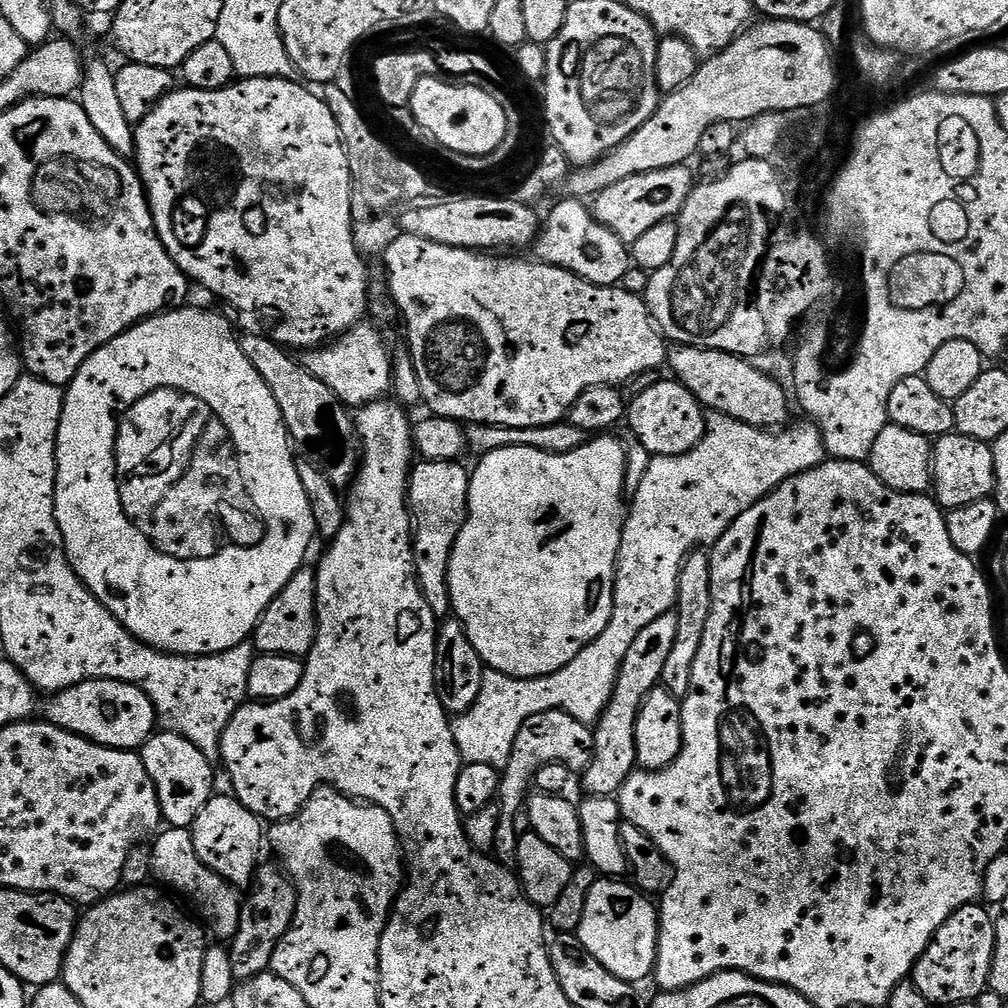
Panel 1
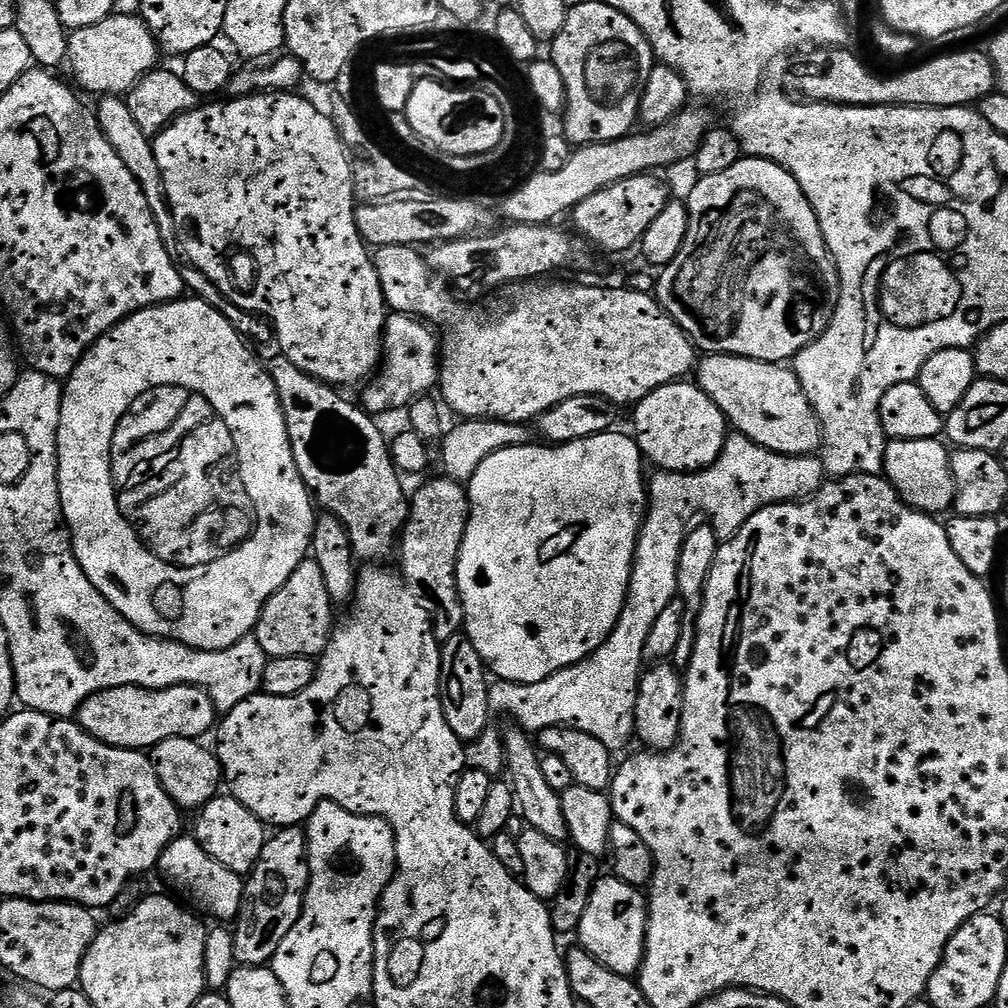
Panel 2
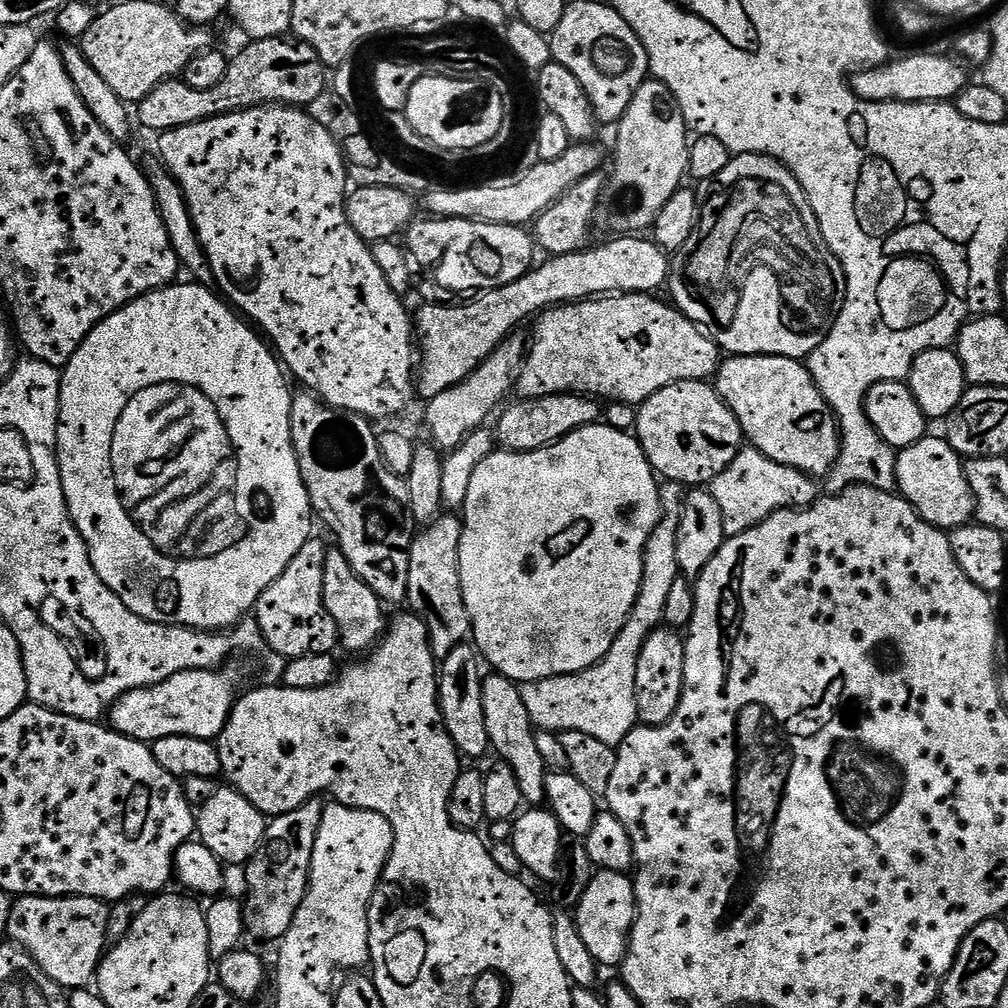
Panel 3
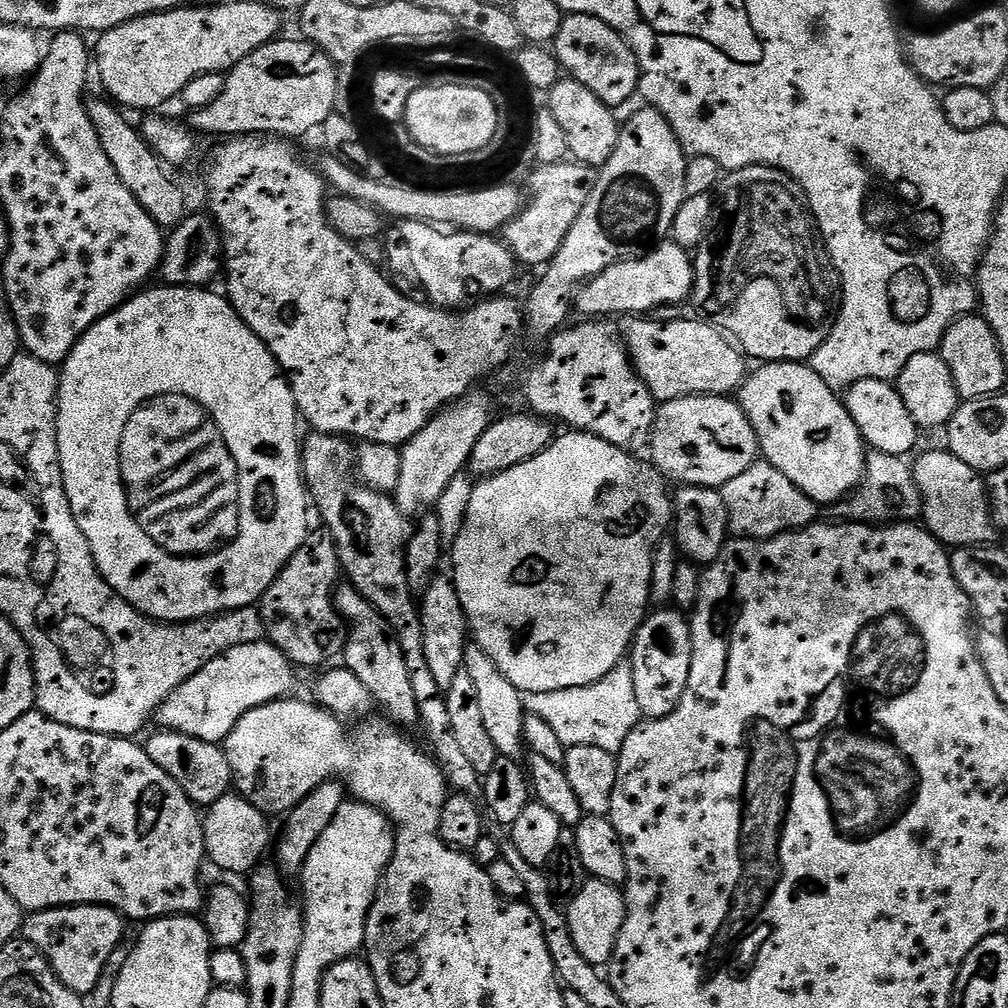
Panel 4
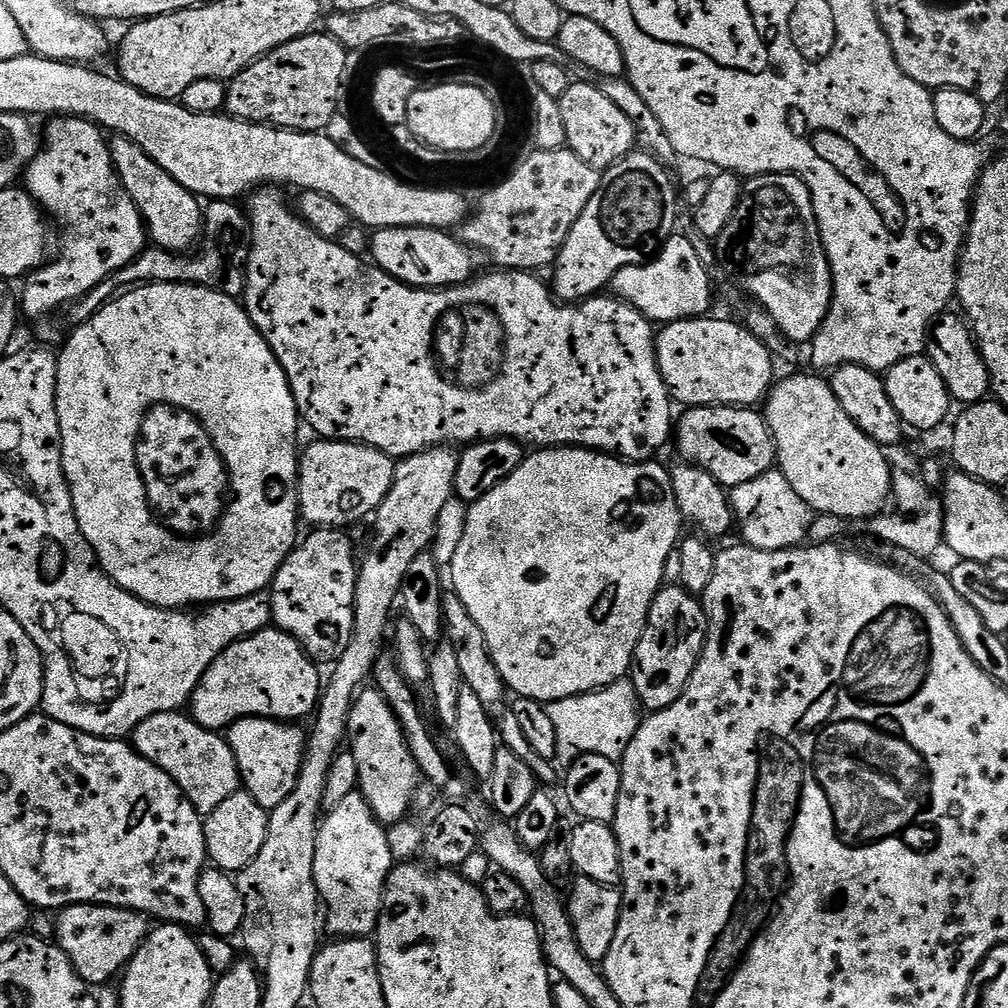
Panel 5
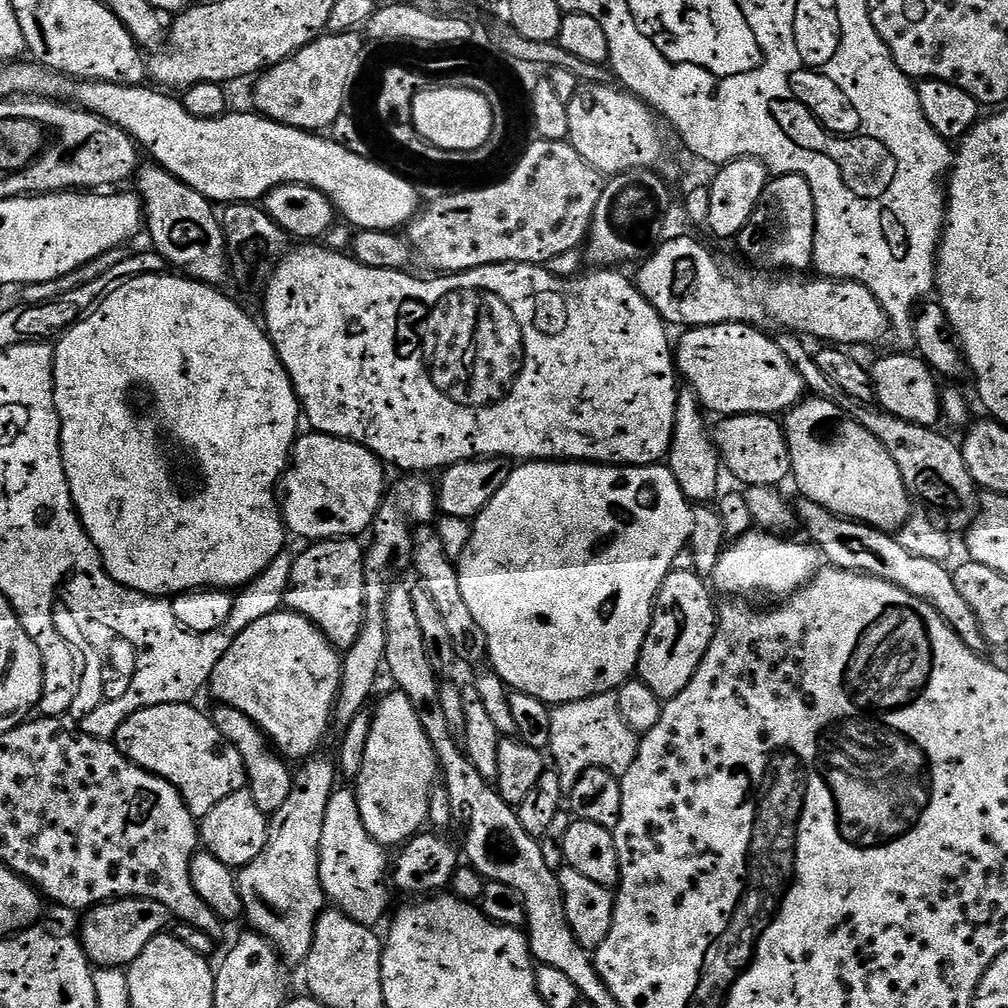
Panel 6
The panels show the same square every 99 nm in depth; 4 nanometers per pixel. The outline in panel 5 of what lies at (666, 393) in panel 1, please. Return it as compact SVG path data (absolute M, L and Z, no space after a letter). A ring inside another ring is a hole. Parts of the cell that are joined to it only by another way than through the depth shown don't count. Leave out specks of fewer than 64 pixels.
M709 406L689 407L685 412L674 428L674 444L676 440L683 463L706 470L728 490L751 485L754 478L773 471L776 443L759 411L748 406Z

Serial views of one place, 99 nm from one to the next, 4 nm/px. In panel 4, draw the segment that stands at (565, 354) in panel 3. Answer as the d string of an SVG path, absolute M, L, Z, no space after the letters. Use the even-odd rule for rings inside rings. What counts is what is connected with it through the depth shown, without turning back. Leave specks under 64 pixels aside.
M632 314L621 319L618 327L624 338L624 347L628 349L632 367L646 382L657 402L683 396L728 396L744 383L745 357L741 349L719 328L700 318L652 319L656 318Z

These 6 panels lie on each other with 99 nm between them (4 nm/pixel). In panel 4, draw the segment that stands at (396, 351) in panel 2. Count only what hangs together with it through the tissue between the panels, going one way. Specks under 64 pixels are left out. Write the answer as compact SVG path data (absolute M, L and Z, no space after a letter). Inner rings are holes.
M660 242L654 250L645 251L635 258L617 260L602 274L589 280L577 291L574 308L584 318L616 318L621 314L652 314L655 308L680 304L692 295L694 260L675 242ZM640 256L640 257L639 257ZM636 259L637 260L632 260ZM619 312L624 312L620 313ZM617 315L617 316L616 316ZM616 316L616 317L612 317Z

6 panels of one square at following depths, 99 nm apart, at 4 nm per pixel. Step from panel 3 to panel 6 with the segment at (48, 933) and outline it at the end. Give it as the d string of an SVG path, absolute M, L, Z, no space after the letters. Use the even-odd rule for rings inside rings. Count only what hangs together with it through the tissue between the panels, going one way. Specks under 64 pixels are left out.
M121 898L107 904L97 904L87 909L84 925L78 931L78 939L84 945L84 952L97 969L127 969L146 950L146 946L155 936L161 935L174 917L162 902L154 902L150 898Z

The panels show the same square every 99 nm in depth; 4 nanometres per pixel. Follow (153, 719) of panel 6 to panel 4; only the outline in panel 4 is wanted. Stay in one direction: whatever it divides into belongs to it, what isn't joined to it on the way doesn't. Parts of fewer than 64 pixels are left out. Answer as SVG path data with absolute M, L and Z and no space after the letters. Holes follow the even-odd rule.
M156 730L156 733L149 738L148 744L146 743L146 751L148 757L159 768L166 770L166 774L170 774L170 778L179 782L182 791L197 806L207 806L218 802L218 798L229 795L230 789L233 787L230 762L220 744L202 742L198 738L181 732Z

